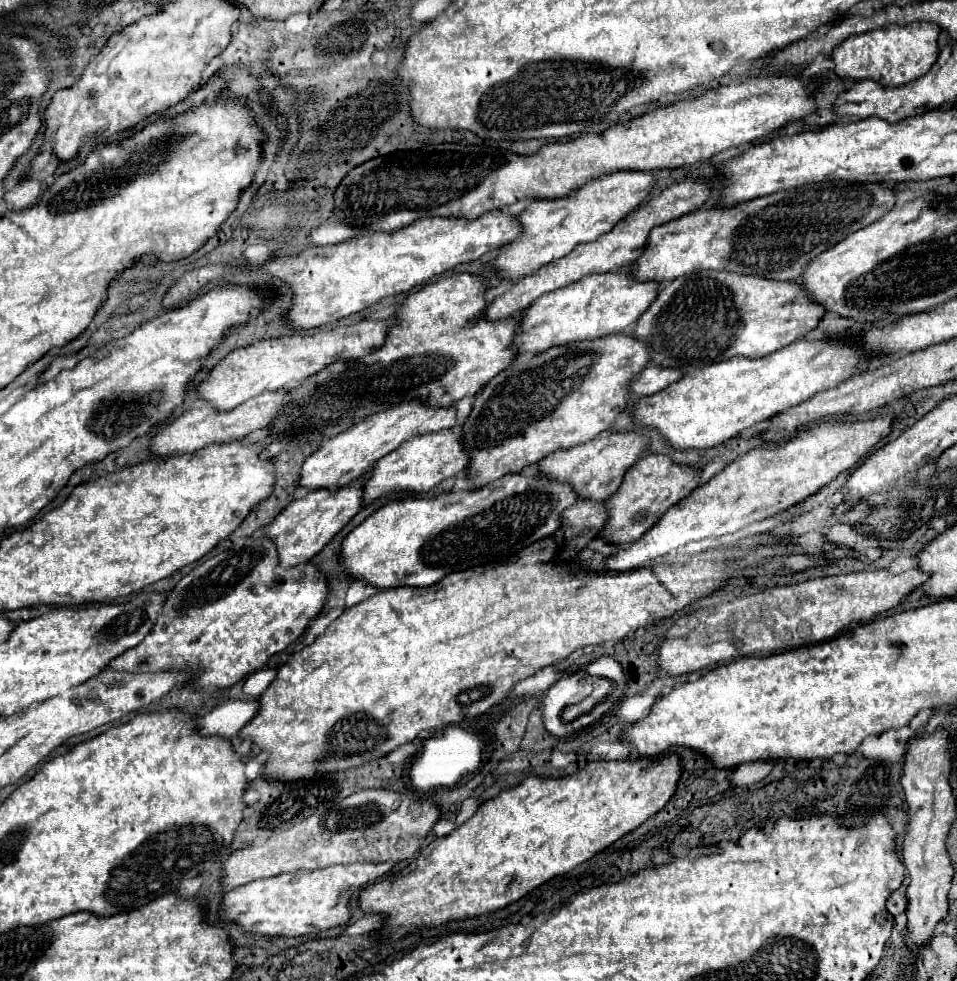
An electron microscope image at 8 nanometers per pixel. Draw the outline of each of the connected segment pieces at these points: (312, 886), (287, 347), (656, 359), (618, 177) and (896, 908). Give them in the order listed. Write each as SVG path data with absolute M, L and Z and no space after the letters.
M394 860L388 862L356 862L356 864L336 864L320 870L298 870L290 874L278 874L272 878L262 878L248 882L244 886L234 888L224 896L224 904L220 910L220 918L224 922L236 922L244 926L248 932L258 932L266 936L304 936L304 934L318 934L336 926L344 926L350 920L350 898L358 888L372 884L376 878L386 874L396 866Z
M394 318L378 320L378 322L358 322L354 326L344 326L344 328L334 328L334 330L322 330L316 334L298 334L296 336L280 336L280 338L270 338L270 340L258 340L246 348L238 348L230 352L210 374L208 378L198 384L198 394L202 400L216 404L216 408L230 410L240 406L242 402L266 392L266 390L280 390L286 386L294 386L302 382L304 378L318 374L324 370L328 364L332 364L338 358L344 360L356 360L362 358L374 350L378 350L390 326L394 324Z
M702 270L690 276L680 276L668 282L656 302L638 318L632 336L646 340L652 352L652 364L660 364L664 368L680 368L682 372L690 372L696 368L710 366L714 362L722 362L734 356L746 358L764 358L798 338L806 336L808 332L816 330L822 316L826 314L824 308L816 300L812 300L798 282L780 282L768 280L758 276L744 276L736 272L714 272Z
M618 170L596 178L582 188L572 190L564 198L534 202L532 210L524 210L518 216L520 224L524 226L522 236L498 250L498 256L492 260L492 266L496 266L506 280L514 282L528 274L534 274L538 268L566 256L578 244L592 242L602 234L610 232L626 214L638 208L638 204L650 194L654 184L656 176L652 172Z
M902 886L900 890L896 890L896 894L892 894L888 898L888 912L892 916L898 916L898 914L902 914L906 910L906 906L908 906L908 898L906 898L906 888Z

